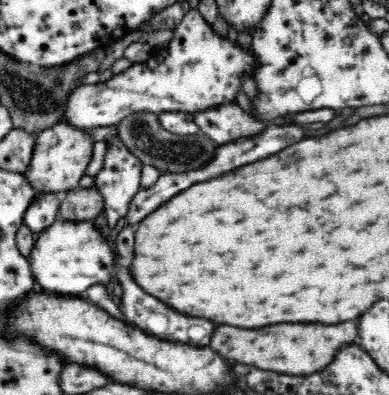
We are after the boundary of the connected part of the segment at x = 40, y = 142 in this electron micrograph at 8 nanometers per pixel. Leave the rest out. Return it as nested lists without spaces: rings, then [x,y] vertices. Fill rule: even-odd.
[[[68,123],[55,124],[35,135],[33,159],[28,169],[24,171],[26,180],[40,193],[58,193],[59,191],[78,188],[80,179],[86,175],[88,163],[92,158],[92,145],[95,141],[90,136],[90,130],[75,129]]]

